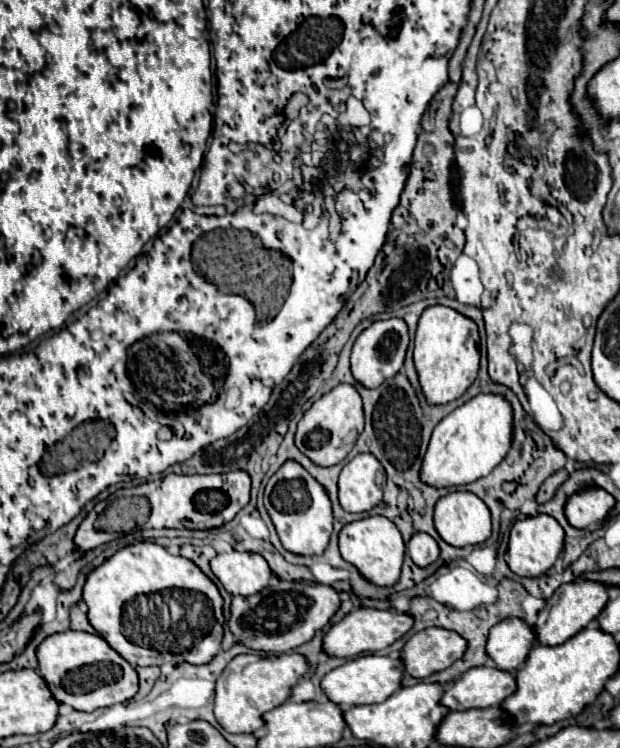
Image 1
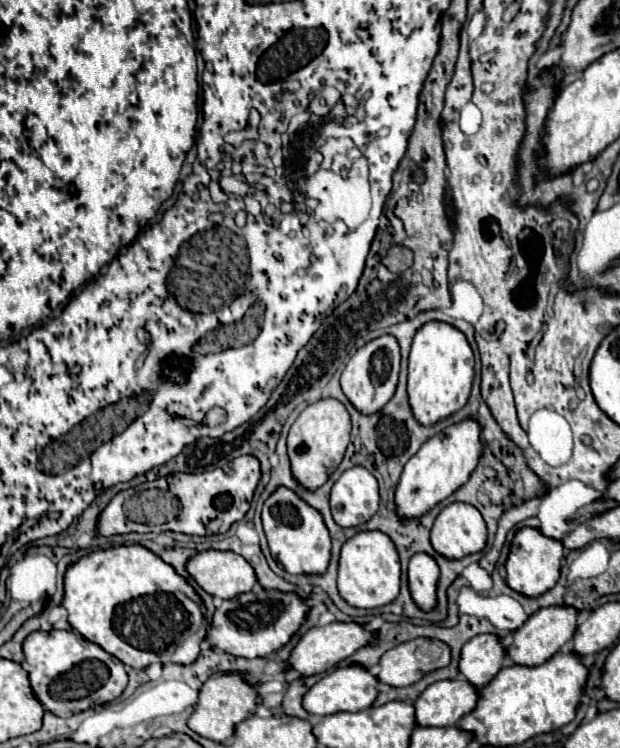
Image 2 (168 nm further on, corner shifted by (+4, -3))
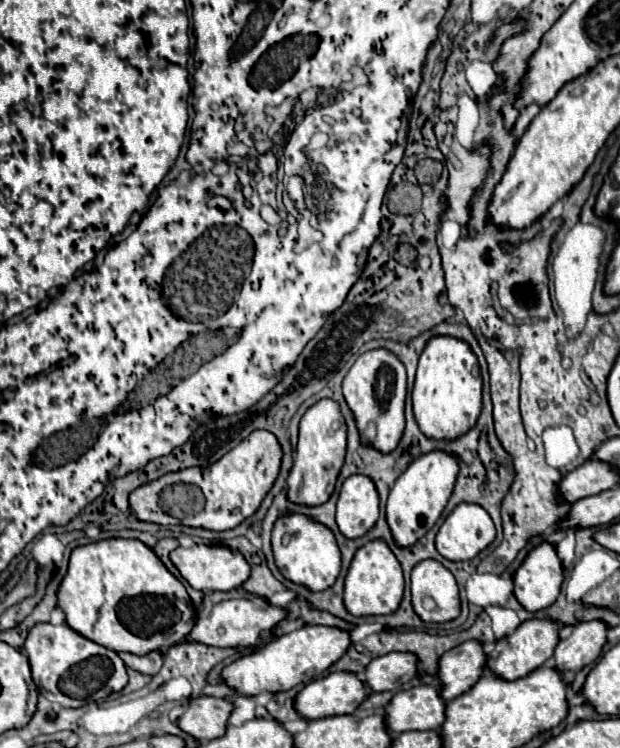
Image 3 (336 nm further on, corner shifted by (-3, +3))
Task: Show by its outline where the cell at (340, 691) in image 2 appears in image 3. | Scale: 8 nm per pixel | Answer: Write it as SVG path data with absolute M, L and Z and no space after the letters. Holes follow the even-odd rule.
M332 672L304 686L296 696L296 710L310 718L352 714L366 700L366 686L356 674Z

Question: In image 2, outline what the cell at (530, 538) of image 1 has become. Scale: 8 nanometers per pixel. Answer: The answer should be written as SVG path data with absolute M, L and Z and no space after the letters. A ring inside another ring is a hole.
M521 528L513 538L511 552L509 552L509 558L505 564L507 584L511 590L515 590L527 598L537 598L557 584L561 560L563 560L563 544L559 540L551 540L535 528Z

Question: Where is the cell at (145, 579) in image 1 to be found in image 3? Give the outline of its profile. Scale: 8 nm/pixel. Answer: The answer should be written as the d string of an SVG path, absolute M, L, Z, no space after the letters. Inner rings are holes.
M110 538L72 550L68 572L58 590L58 606L66 612L66 622L78 634L114 650L130 652L136 656L150 654L154 650L168 650L182 640L188 640L192 626L196 624L196 610L184 584L162 564L162 560L140 540Z

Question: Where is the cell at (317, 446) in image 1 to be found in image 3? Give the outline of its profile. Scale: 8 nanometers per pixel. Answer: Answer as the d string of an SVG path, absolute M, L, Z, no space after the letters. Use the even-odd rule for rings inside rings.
M322 398L306 410L306 414L300 420L300 434L298 434L298 446L296 446L296 454L294 454L294 466L292 466L288 482L286 482L288 498L292 502L318 506L330 498L336 478L340 474L340 468L344 464L346 438L348 438L348 428L346 428L340 404L336 400Z

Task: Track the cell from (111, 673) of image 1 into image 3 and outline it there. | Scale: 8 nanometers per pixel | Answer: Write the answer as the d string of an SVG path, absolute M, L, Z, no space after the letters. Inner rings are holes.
M36 624L26 638L24 650L30 660L32 680L40 694L64 708L80 708L90 702L100 702L128 684L126 666L114 650L84 638L66 624Z

